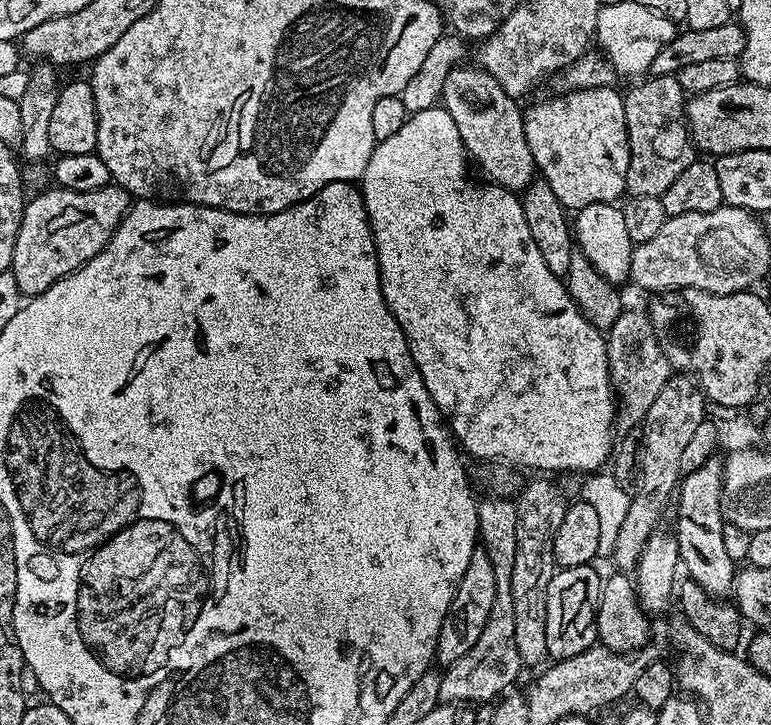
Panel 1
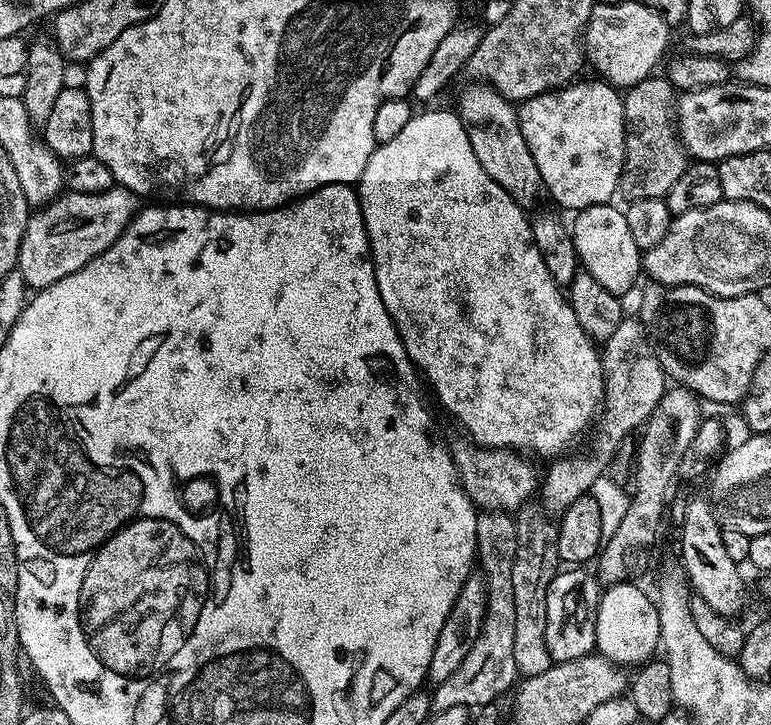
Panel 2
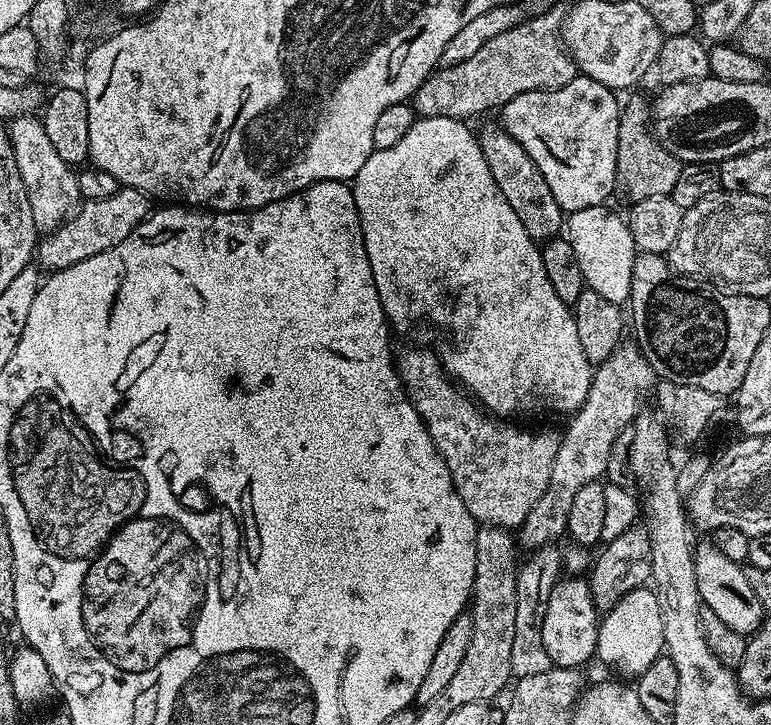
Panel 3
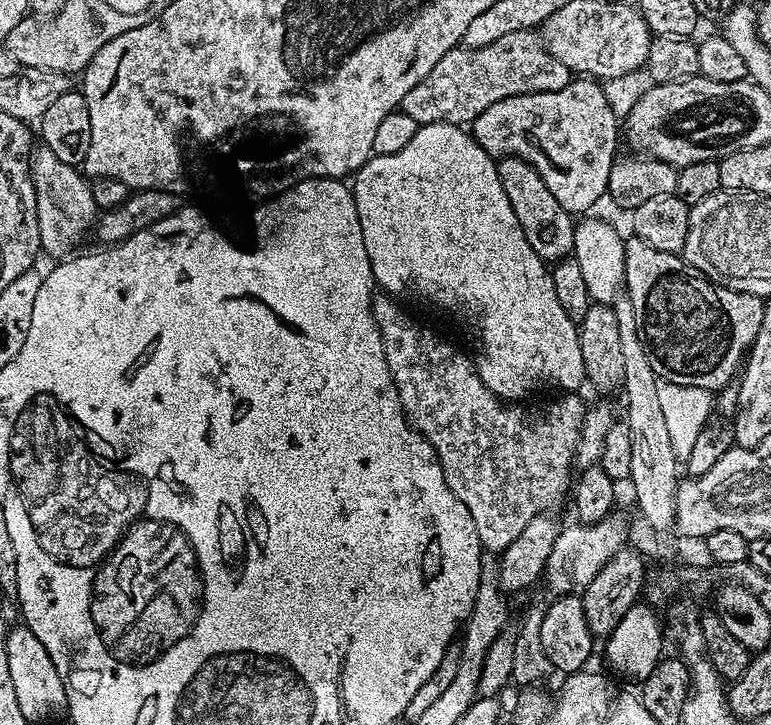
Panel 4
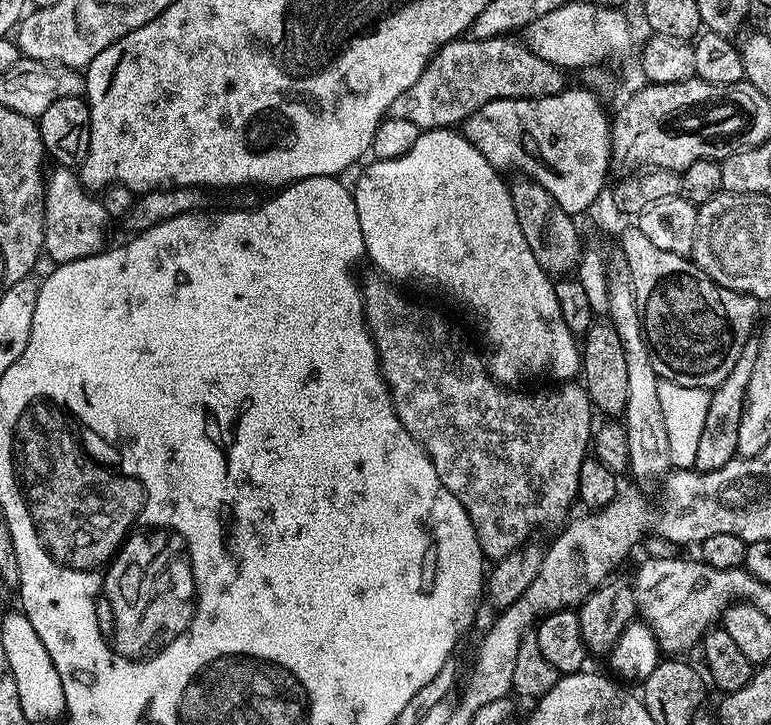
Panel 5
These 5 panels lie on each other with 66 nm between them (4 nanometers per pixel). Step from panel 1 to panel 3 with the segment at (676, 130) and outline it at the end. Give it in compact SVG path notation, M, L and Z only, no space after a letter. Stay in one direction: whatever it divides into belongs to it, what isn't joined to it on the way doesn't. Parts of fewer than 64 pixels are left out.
M634 96L623 103L618 126L618 151L615 155L615 195L627 205L646 198L669 196L678 180L682 164L661 146L651 127L651 103L648 98Z

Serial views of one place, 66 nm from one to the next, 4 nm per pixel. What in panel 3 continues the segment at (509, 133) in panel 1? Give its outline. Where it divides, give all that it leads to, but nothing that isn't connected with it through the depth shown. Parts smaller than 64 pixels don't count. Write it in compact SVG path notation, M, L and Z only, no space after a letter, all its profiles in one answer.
M493 122L478 128L478 139L482 146L482 154L486 158L486 166L490 166L490 174L494 174L494 182L498 182L498 190L510 202L514 214L518 214L518 222L526 226L526 234L537 242L555 240L561 235L566 224L566 213L558 206L558 198L546 186L546 178L542 178L542 170L534 166L534 158L526 154L526 150L504 128L503 124Z

